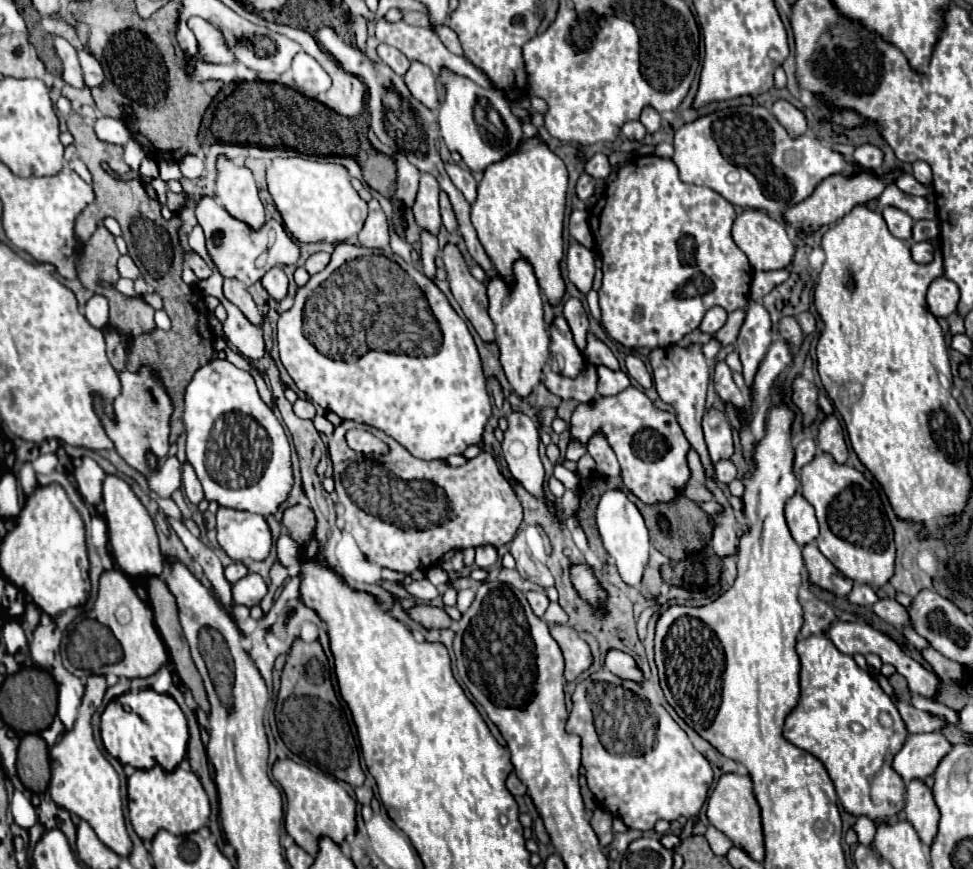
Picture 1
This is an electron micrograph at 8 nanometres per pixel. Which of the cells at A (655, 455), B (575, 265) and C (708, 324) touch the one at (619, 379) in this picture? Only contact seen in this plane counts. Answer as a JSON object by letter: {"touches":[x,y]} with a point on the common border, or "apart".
{"A":{"touches":[613,394]},"B":"apart","C":"apart"}

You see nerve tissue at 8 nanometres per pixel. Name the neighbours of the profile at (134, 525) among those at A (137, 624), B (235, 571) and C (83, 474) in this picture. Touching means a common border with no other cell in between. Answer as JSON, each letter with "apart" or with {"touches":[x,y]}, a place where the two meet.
{"A":{"touches":[124,572]},"B":"apart","C":{"touches":[101,487]}}

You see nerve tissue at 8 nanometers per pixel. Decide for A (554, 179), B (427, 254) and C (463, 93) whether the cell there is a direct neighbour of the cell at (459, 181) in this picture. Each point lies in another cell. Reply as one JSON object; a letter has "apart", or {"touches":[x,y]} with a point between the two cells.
{"A":{"touches":[476,193]},"B":"apart","C":{"touches":[467,167]}}

